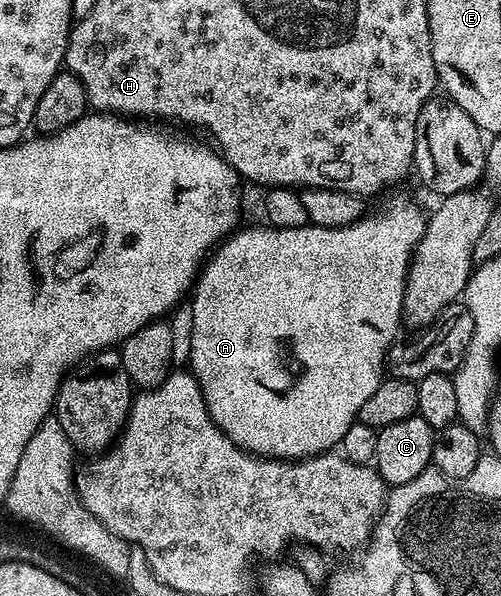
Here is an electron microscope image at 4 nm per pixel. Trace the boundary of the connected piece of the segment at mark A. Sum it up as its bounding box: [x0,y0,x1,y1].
[190,194,428,460]

